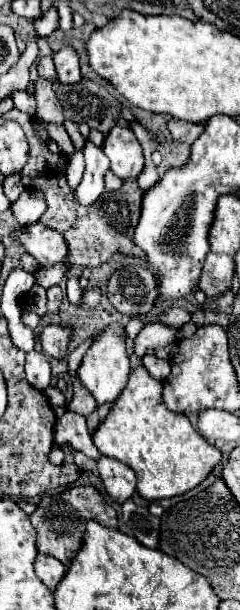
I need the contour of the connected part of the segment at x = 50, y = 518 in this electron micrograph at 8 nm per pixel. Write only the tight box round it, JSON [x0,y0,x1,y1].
[30,485,118,567]

